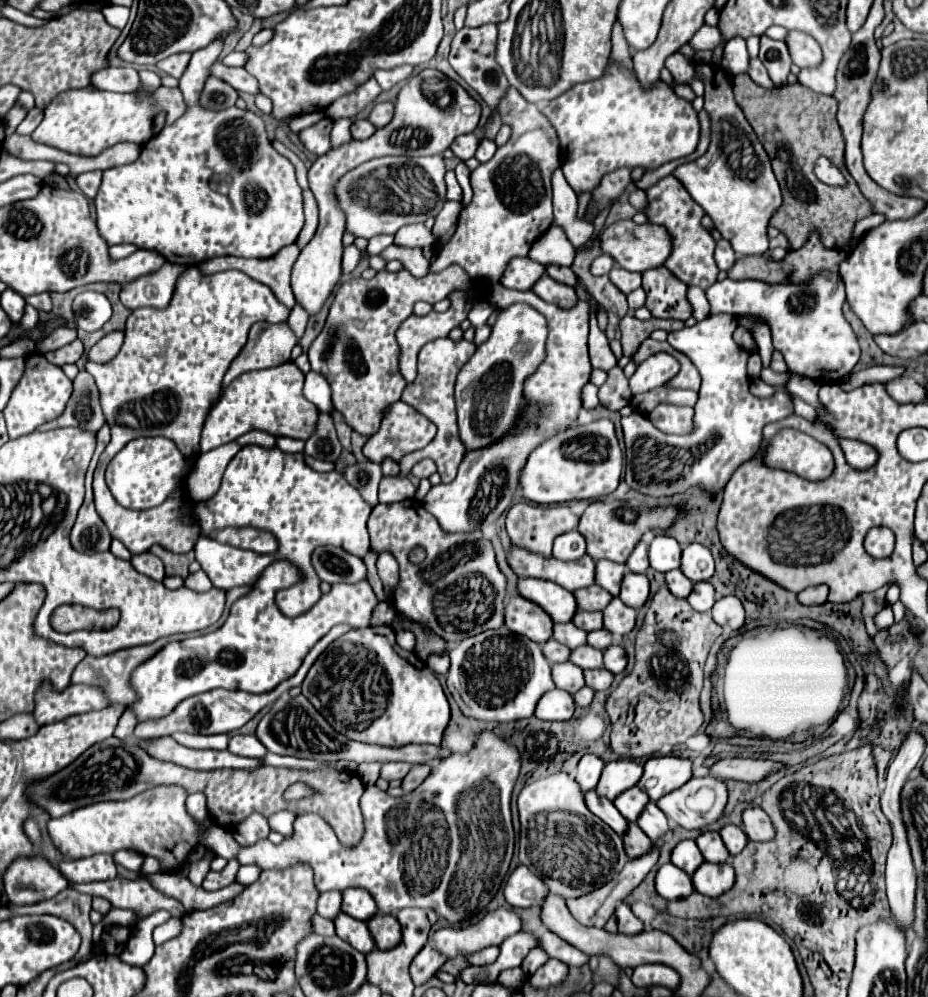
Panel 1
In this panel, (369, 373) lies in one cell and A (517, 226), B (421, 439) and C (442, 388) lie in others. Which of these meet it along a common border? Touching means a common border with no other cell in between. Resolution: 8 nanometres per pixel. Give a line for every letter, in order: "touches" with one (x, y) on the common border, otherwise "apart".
A: touches (450, 266)
B: touches (379, 426)
C: touches (403, 391)

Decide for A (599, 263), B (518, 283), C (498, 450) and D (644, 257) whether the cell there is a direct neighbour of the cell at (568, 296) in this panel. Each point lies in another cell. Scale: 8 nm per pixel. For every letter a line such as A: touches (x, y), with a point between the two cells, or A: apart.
A: apart
B: touches (537, 281)
C: touches (551, 303)
D: apart

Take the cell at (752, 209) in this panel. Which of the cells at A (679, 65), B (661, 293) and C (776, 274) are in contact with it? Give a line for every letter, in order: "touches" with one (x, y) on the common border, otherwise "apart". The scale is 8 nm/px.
A: touches (700, 79)
B: apart
C: touches (749, 255)

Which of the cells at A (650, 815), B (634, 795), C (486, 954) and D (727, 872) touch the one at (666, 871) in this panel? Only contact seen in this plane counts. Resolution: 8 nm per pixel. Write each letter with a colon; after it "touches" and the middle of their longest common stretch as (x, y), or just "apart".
A: apart
B: apart
C: apart
D: touches (692, 883)

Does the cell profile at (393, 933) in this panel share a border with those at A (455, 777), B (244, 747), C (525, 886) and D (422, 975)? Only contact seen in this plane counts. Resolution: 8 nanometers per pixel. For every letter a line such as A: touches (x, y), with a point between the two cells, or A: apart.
A: touches (387, 913)
B: apart
C: apart
D: apart

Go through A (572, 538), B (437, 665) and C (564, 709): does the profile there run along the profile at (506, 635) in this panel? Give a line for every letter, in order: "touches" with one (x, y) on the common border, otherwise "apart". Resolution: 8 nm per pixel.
A: apart
B: touches (449, 663)
C: touches (540, 698)

